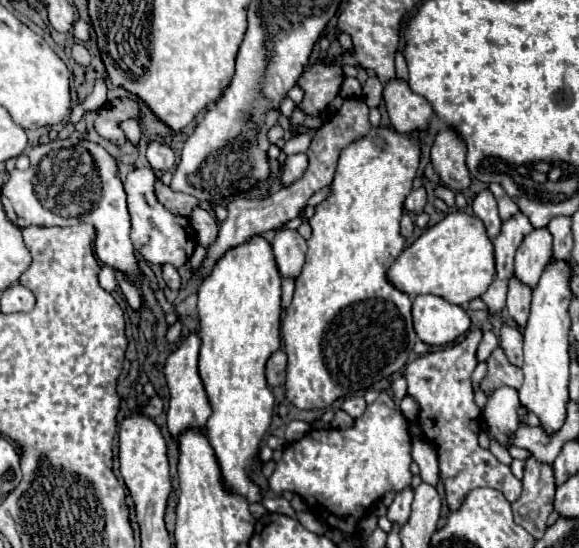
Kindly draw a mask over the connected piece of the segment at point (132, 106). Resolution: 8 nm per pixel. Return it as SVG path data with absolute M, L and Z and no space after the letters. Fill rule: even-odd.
M114 98L110 102L106 102L100 110L98 116L94 120L94 130L108 142L116 144L116 146L124 146L126 144L126 136L124 130L120 128L120 122L124 120L138 120L140 118L140 104L138 100L132 98Z

